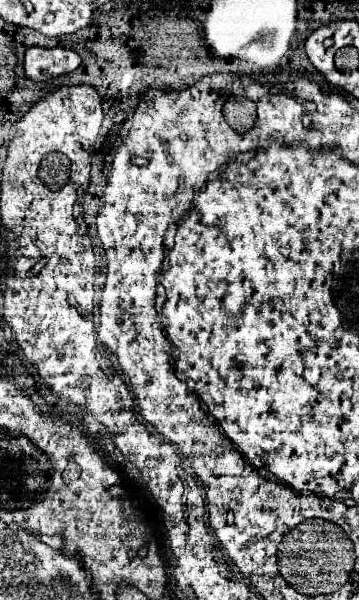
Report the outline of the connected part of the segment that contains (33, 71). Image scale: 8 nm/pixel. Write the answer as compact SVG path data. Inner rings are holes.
M32 46L24 56L24 72L32 82L46 82L80 66L80 56L70 48Z

